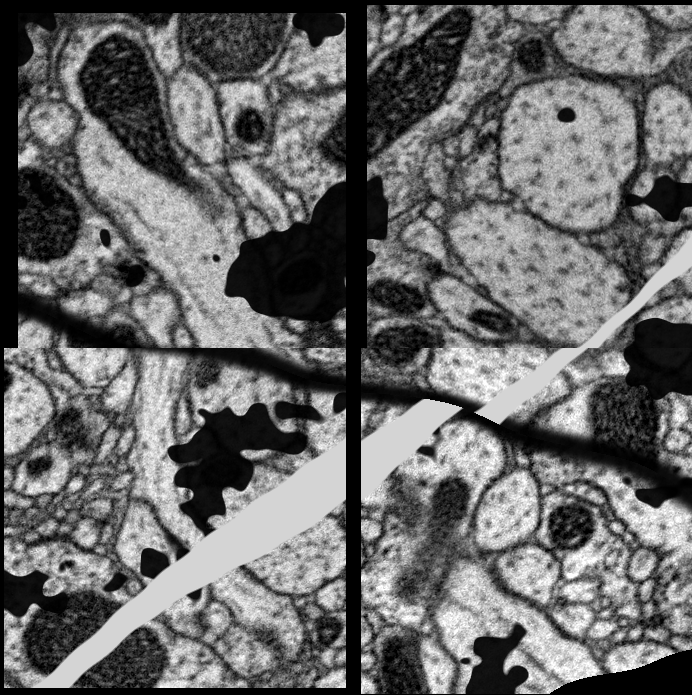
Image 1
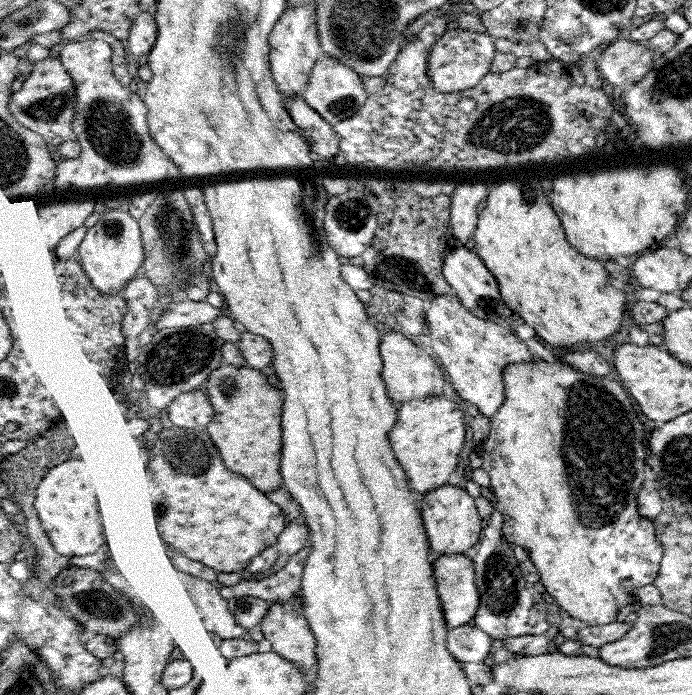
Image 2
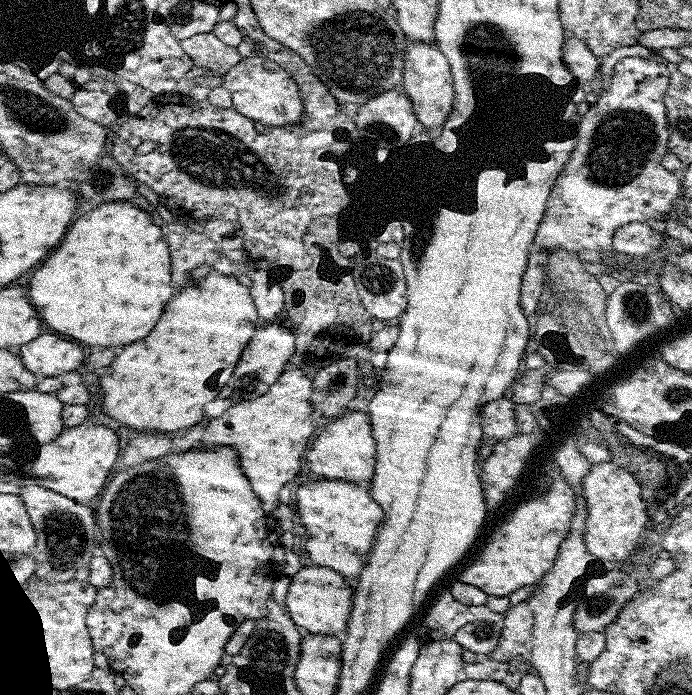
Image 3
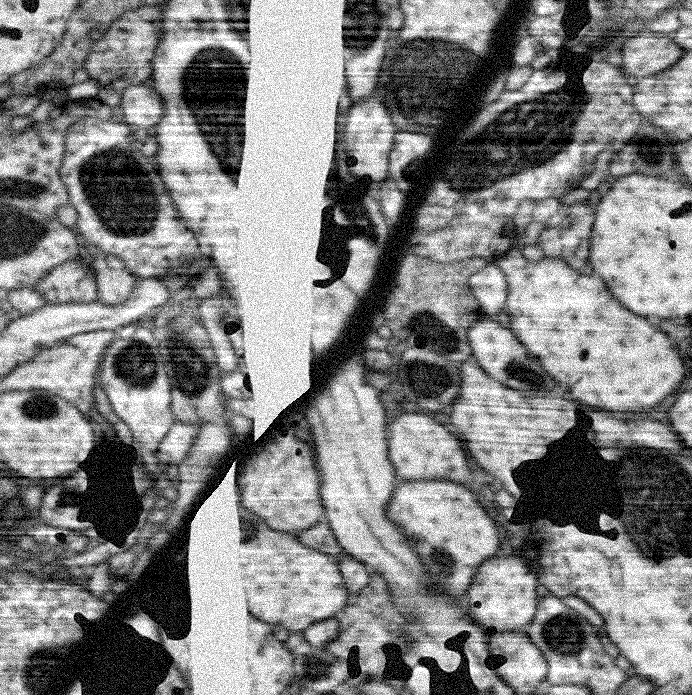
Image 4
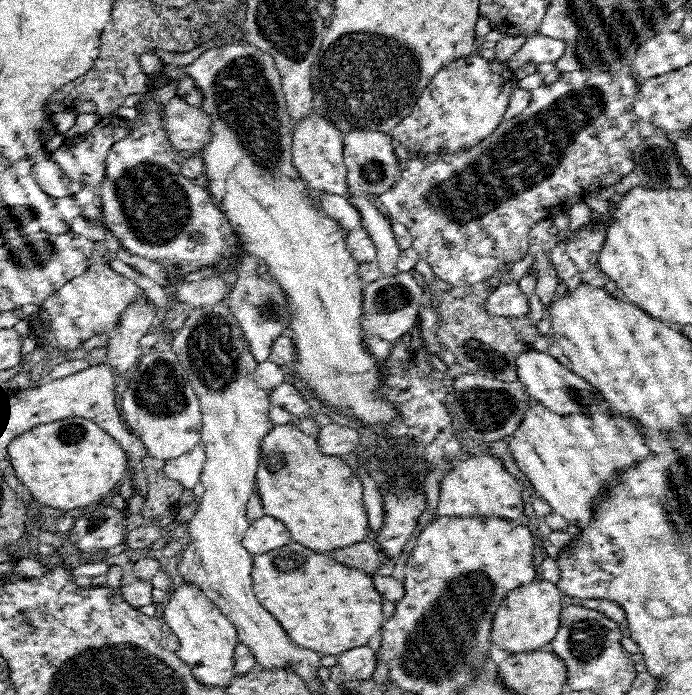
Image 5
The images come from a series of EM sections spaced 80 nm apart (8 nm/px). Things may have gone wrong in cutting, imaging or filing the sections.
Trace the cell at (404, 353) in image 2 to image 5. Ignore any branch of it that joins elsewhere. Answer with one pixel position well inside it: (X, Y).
(479, 486)

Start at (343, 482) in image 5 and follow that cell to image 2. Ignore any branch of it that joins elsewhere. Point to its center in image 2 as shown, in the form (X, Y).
(248, 425)

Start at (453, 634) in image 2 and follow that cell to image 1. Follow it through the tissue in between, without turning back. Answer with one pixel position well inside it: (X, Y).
(573, 620)

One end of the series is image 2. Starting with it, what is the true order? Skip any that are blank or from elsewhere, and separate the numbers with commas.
2, 3, 4, 1, 5

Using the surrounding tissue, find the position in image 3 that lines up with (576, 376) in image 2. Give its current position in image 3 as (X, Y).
(166, 454)

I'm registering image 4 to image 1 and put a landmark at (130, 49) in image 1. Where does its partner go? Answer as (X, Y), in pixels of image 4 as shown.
(232, 64)

